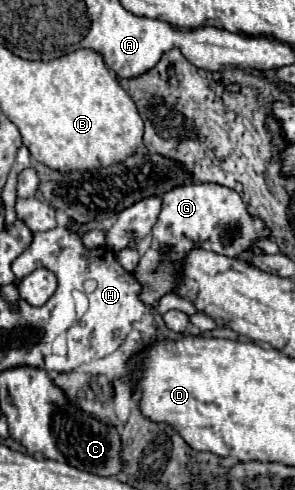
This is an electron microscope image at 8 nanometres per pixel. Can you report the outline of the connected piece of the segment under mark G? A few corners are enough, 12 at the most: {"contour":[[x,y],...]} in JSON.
{"contour":[[220,184],[162,196],[134,270],[154,308],[174,294],[194,248],[264,254],[264,220]]}

